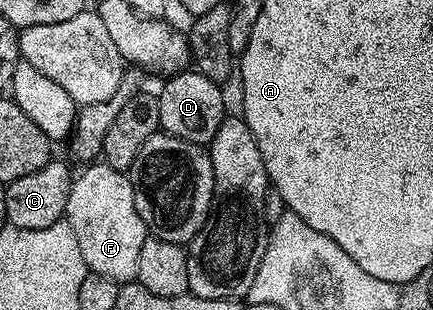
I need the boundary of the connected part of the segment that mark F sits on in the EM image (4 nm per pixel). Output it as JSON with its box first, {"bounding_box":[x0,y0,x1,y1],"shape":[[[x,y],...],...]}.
{"bounding_box":[64,163,150,283],"shape":[[[88,163],[81,169],[84,170],[75,174],[64,208],[67,228],[78,239],[78,247],[82,247],[82,259],[87,263],[89,273],[106,275],[118,283],[131,282],[138,271],[138,255],[142,252],[142,243],[150,235],[142,215],[138,215],[138,207],[134,207],[131,176],[103,163]]]}

